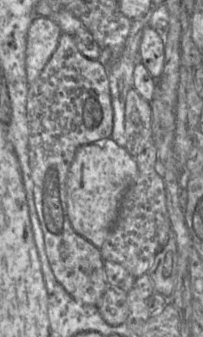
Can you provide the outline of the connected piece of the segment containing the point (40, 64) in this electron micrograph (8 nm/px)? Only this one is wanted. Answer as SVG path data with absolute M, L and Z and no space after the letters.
M37 16L32 21L27 33L25 61L29 86L39 77L50 60L61 34L58 24L49 17Z

